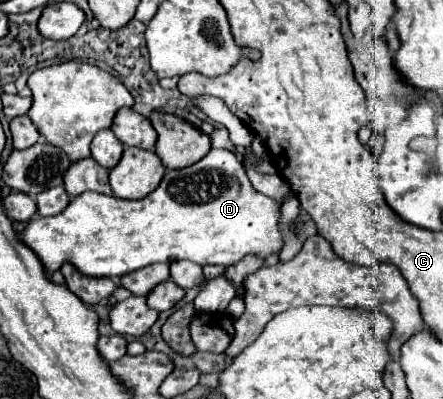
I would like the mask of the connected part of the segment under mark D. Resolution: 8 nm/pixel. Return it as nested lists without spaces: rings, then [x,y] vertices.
[[[210,149],[210,153],[192,167],[166,171],[158,189],[154,189],[144,199],[126,201],[114,195],[86,191],[74,197],[60,215],[34,217],[20,233],[20,241],[38,255],[46,275],[58,271],[66,261],[88,277],[122,277],[152,263],[172,263],[178,259],[188,259],[198,265],[226,267],[238,263],[248,253],[268,257],[282,249],[278,217],[278,203],[252,187],[236,157],[226,149]]]

